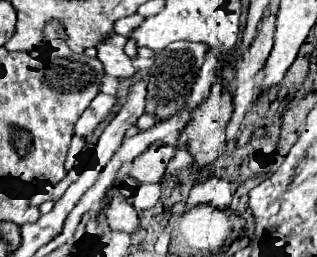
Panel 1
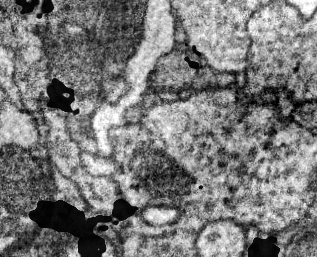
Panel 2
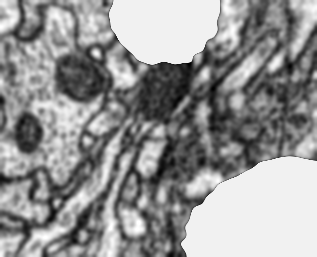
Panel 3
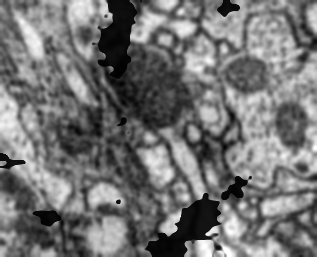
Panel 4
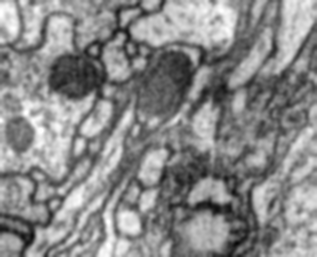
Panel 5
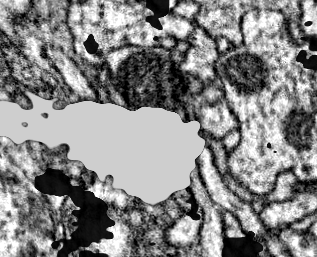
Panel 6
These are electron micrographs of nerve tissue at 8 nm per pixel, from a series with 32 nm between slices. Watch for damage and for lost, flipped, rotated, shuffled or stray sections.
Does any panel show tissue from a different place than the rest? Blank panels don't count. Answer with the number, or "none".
2

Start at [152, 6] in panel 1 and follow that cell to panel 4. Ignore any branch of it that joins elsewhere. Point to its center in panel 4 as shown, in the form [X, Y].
[163, 2]

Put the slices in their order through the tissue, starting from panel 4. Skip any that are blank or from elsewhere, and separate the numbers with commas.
4, 6, 3, 5, 1

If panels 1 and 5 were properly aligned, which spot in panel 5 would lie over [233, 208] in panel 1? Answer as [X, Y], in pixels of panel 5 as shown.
[233, 209]

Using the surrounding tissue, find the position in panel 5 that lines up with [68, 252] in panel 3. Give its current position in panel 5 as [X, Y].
[71, 253]

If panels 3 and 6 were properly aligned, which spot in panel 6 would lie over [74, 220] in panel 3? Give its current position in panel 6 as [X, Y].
[244, 223]

